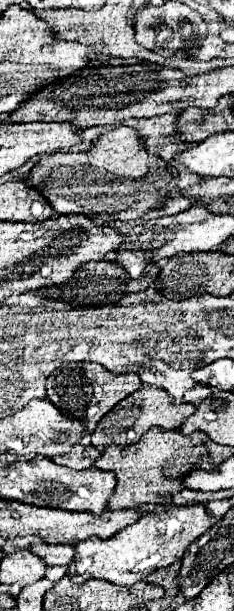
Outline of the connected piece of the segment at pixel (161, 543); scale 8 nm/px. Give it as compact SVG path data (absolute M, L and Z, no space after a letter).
M201 504L157 508L157 512L145 514L141 522L127 526L127 530L121 530L121 534L115 534L105 542L101 542L99 538L89 538L75 544L75 558L69 564L67 576L75 584L99 578L115 586L133 586L135 582L145 580L151 572L181 560L185 548L195 542L203 532L207 532L213 524L215 520L205 512Z

